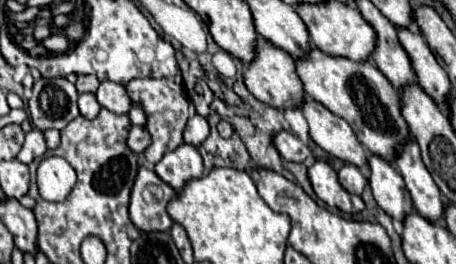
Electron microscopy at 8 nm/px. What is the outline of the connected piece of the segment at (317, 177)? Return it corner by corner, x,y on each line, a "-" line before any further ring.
315,162
309,168
309,178
315,194
331,208
339,208
345,214
357,214
365,208
361,198
353,198
337,180
337,172
327,162

